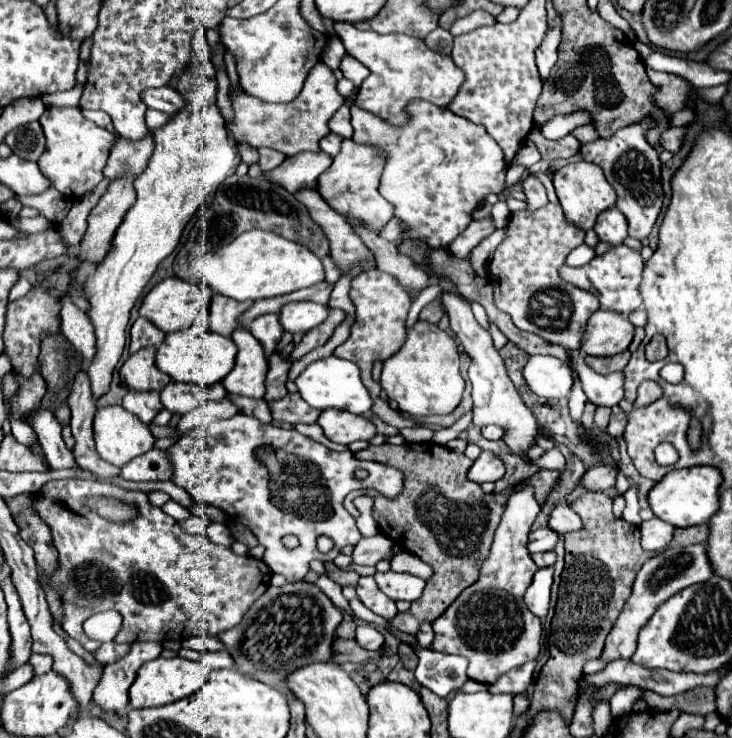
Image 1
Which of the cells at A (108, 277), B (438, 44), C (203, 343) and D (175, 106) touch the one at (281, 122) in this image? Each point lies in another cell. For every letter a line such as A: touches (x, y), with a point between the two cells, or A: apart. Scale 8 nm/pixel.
A: touches (231, 134)
B: apart
C: apart
D: apart

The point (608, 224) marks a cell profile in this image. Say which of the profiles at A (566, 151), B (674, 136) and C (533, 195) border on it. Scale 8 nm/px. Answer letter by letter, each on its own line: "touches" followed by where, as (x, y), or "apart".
A: apart
B: apart
C: apart

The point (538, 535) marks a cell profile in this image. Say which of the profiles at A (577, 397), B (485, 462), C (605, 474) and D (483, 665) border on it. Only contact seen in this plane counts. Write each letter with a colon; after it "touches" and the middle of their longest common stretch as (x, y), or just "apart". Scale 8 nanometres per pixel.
A: apart
B: apart
C: apart
D: touches (526, 544)

